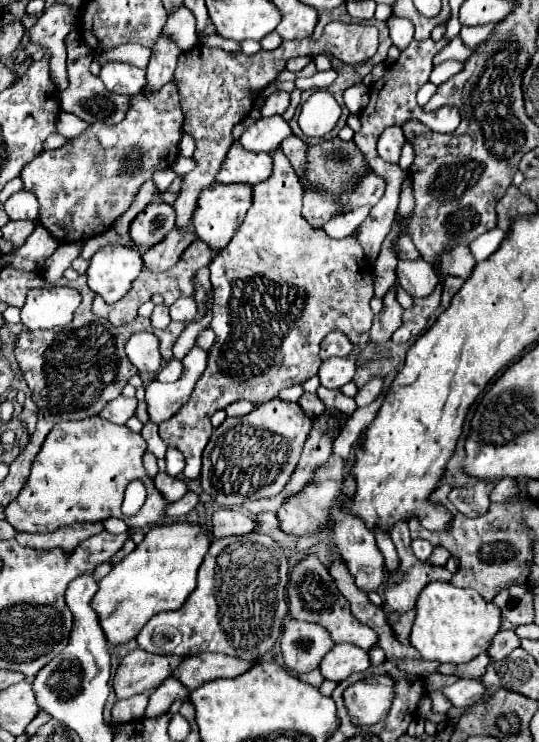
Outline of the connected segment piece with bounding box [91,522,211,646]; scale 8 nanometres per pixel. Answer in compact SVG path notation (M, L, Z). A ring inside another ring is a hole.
M173 522L167 526L153 526L145 534L145 540L99 582L99 590L91 600L107 642L115 646L125 644L139 634L153 614L161 610L179 610L189 592L197 586L197 570L209 544L209 532L203 524Z

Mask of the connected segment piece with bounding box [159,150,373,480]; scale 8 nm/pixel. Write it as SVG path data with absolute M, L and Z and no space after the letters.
M281 150L273 152L273 164L273 174L265 182L253 186L253 206L247 212L239 232L235 232L227 248L223 248L209 266L211 284L215 288L211 328L217 332L217 338L209 350L205 374L197 382L197 398L193 392L191 400L171 420L159 424L159 436L165 440L165 444L175 446L183 452L183 476L189 480L199 478L201 474L201 452L213 432L211 416L217 410L227 408L235 400L263 404L277 398L283 388L303 384L315 376L323 362L319 358L321 342L333 330L347 334L353 346L365 348L369 344L369 330L373 322L373 312L369 308L369 300L373 298L371 264L365 260L363 250L353 234L341 240L333 240L325 236L323 230L313 228L301 216L303 188L287 156Z

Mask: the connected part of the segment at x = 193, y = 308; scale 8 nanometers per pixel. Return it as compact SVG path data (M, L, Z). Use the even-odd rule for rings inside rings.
M179 298L169 306L171 318L179 322L191 322L197 316L197 302L195 298Z

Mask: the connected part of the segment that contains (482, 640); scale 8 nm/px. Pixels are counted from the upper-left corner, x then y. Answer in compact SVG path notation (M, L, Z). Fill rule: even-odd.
M431 582L431 584L427 584L423 588L419 600L417 600L415 610L417 610L417 616L415 616L415 624L413 624L413 630L411 630L411 646L415 646L425 660L453 662L453 664L469 662L475 656L489 650L493 636L501 628L501 612L493 602L485 602L475 590L455 588L451 582Z

